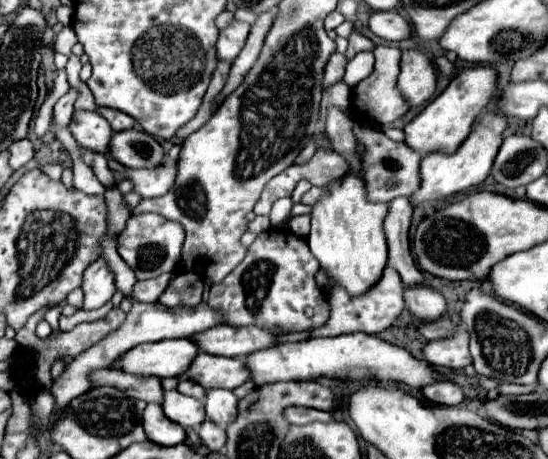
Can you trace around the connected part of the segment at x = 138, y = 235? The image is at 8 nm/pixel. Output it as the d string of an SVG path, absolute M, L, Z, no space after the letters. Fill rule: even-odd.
M142 213L132 215L128 219L126 229L118 237L118 253L134 269L136 279L142 281L176 269L180 263L182 243L184 243L182 225L178 225L176 221L168 221L156 213Z

